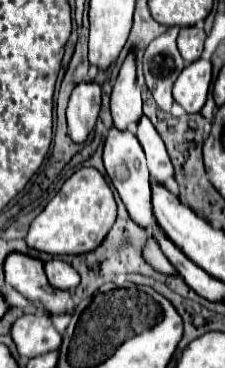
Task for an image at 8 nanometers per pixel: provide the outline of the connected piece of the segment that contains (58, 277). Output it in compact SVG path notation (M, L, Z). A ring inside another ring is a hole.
M52 258L44 264L44 272L50 280L50 284L54 288L60 288L60 290L68 290L68 288L76 288L80 284L80 278L78 278L78 272L64 260L60 258Z

